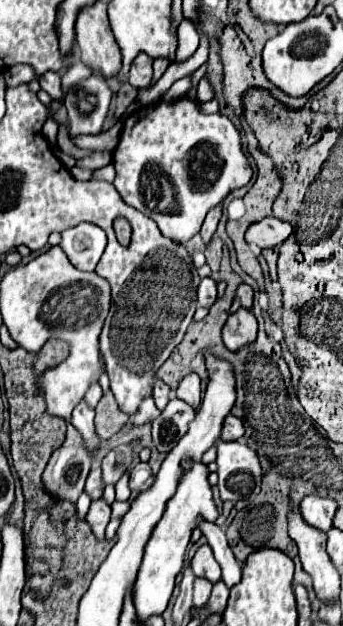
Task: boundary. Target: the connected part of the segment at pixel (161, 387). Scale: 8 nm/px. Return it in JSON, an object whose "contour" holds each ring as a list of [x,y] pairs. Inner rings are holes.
{"contour":[[[156,380],[154,382],[154,392],[152,392],[152,396],[154,396],[154,400],[156,400],[156,406],[162,410],[166,404],[168,404],[168,394],[170,394],[170,388],[168,388],[168,384],[166,382],[162,382],[162,380]]]}

